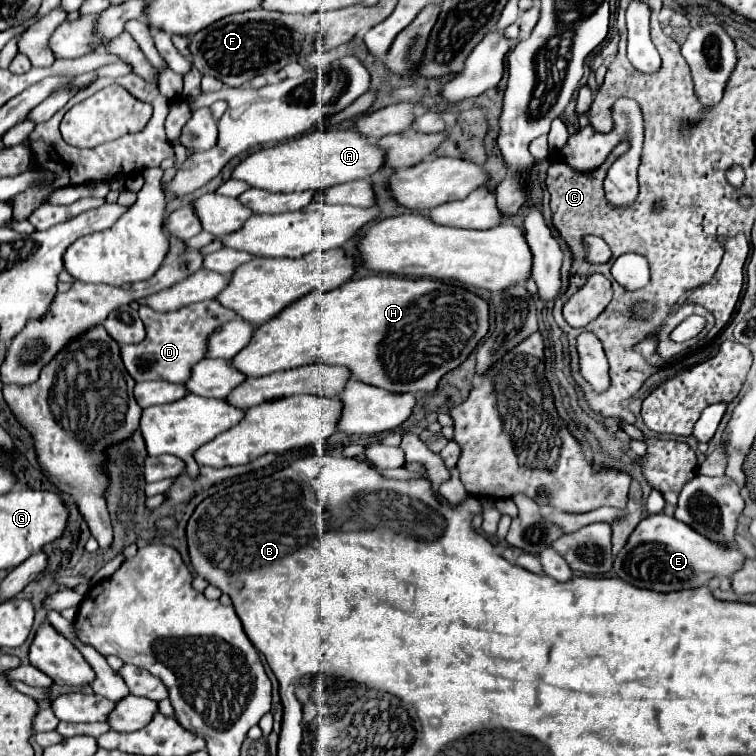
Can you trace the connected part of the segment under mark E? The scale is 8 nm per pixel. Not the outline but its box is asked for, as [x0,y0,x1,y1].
[613,513,743,591]

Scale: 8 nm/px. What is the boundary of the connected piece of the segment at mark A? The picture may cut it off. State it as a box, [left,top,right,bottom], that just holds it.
[231,129,383,193]

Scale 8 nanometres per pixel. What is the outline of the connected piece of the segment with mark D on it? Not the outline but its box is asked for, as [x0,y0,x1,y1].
[121,301,235,383]

